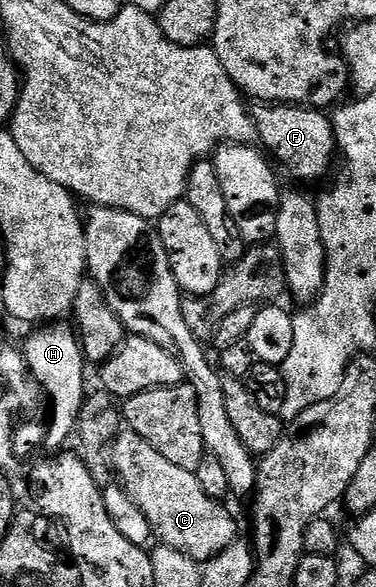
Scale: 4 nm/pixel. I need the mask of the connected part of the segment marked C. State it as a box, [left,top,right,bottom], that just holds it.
[108,433,235,565]

